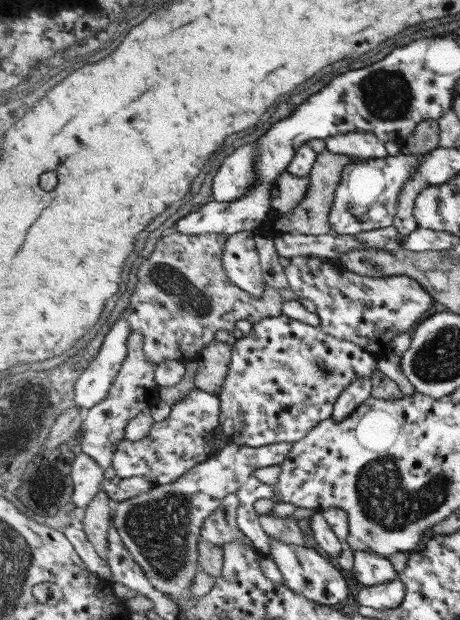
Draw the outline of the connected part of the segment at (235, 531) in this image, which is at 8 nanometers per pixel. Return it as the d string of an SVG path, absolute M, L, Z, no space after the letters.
M237 493L229 494L220 509L209 517L201 528L202 541L225 548L228 543L239 542L253 545L238 524L240 499Z

